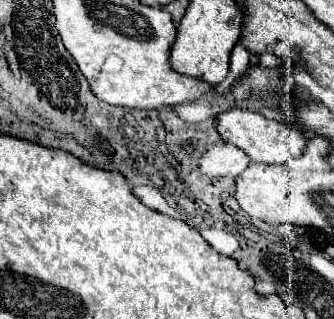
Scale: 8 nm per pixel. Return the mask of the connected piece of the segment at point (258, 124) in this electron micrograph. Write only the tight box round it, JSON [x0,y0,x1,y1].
[218,109,306,163]

